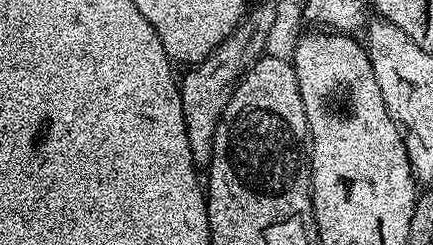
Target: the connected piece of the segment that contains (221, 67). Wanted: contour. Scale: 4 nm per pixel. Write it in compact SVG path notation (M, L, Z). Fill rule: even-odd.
M242 18L232 34L204 59L201 63L190 67L185 76L182 75L179 87L183 102L184 124L187 126L187 142L190 143L192 158L199 170L208 169L214 150L214 134L219 118L230 100L238 81L247 69L261 55L266 53L269 38L259 32L247 32L247 20Z

